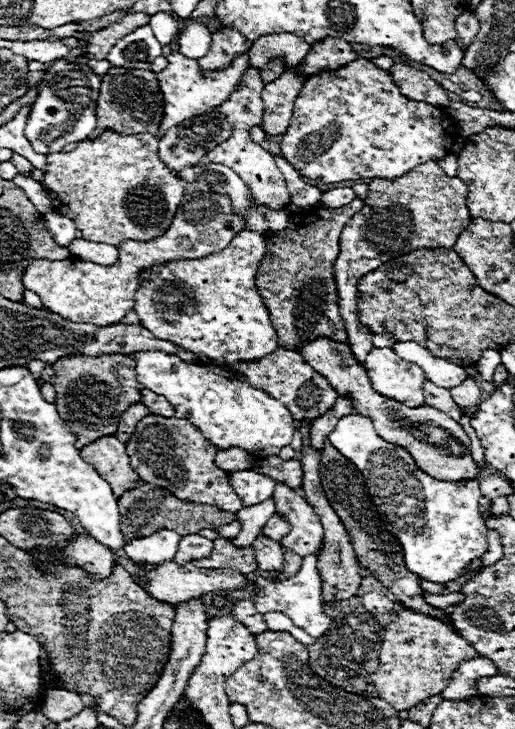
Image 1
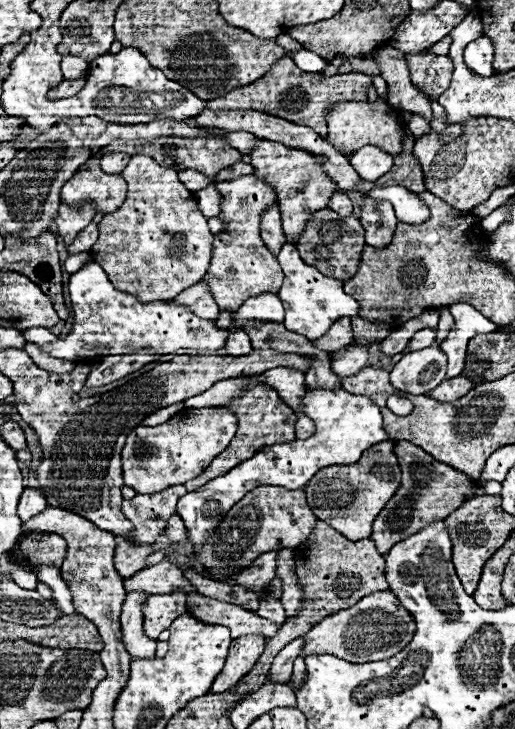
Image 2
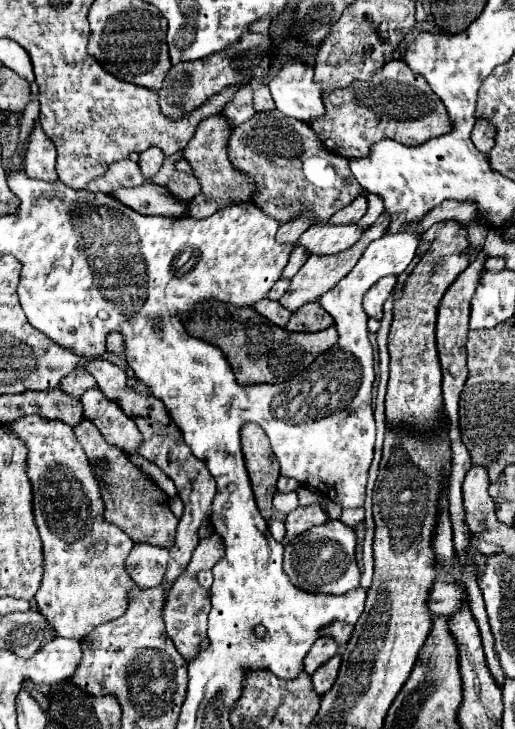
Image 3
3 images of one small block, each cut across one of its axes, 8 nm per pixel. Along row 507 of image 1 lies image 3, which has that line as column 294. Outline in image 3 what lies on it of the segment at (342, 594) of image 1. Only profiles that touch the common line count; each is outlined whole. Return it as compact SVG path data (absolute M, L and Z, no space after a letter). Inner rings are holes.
M308 302L292 314L286 328L290 332L318 332L332 324L334 324L332 316L318 302Z

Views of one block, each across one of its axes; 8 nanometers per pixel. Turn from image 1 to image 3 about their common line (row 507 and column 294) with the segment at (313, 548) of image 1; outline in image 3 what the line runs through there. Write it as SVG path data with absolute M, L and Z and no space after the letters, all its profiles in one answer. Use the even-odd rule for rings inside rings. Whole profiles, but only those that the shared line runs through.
M384 212L370 228L364 230L362 238L360 238L352 248L348 248L348 250L344 250L344 252L338 252L338 254L332 254L332 256L316 256L316 254L312 254L312 256L306 260L306 264L298 270L298 274L290 280L290 288L288 288L288 292L280 298L280 304L284 304L284 308L288 308L290 312L294 312L294 310L298 310L302 304L314 302L314 300L318 300L322 294L326 294L330 288L334 288L334 284L340 282L340 280L358 264L360 256L364 254L364 248L366 248L372 240L382 238L382 236L386 234L386 230L388 230L388 226L390 226L390 220L392 220L392 218L388 216L388 212Z

